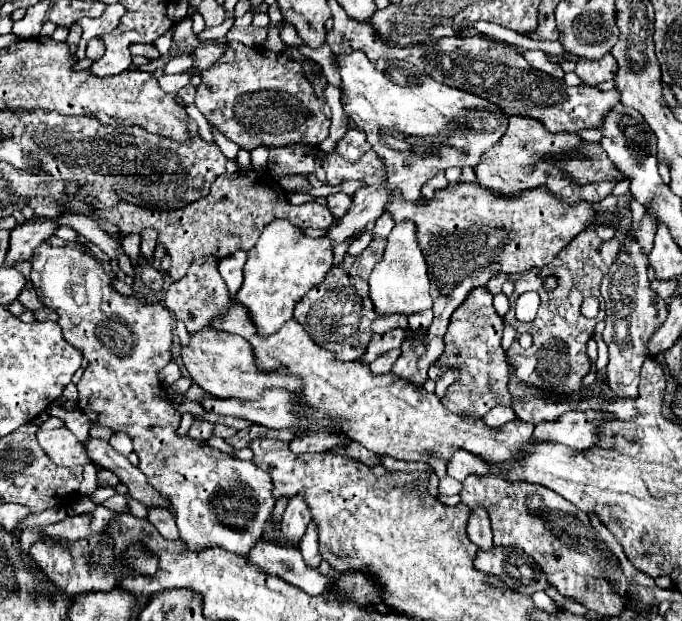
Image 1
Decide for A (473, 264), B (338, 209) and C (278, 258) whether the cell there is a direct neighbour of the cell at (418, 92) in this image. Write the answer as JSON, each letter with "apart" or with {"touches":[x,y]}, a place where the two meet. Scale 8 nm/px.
{"A":{"touches":[401,197]},"B":{"touches":[349,207]},"C":{"touches":[331,238]}}

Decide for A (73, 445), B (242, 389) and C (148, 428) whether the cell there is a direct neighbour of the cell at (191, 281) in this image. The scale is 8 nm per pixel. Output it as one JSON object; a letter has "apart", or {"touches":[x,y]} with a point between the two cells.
{"A":"apart","B":{"touches":[200,329]},"C":{"touches":[169,311]}}

